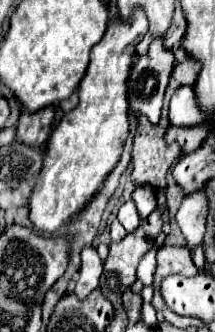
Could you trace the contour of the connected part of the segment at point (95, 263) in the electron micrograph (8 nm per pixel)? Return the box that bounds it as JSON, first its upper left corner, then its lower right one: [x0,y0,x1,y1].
[73,246,103,302]

